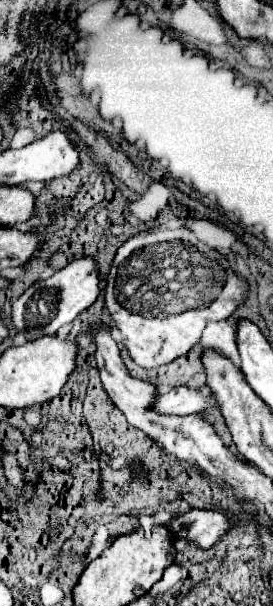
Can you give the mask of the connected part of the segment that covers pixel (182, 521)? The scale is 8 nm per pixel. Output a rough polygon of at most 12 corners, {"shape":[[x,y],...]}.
{"shape":[[194,508],[170,522],[192,544],[212,548],[230,532],[220,510]]}

